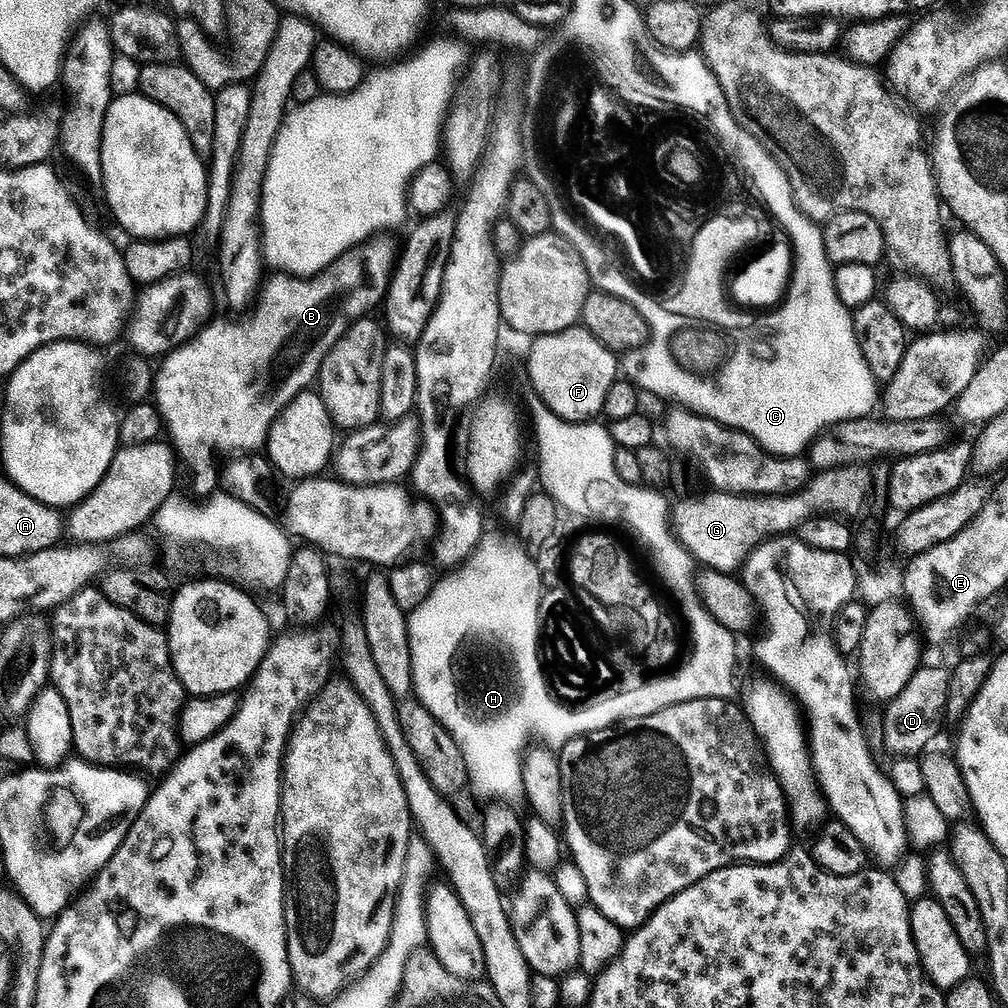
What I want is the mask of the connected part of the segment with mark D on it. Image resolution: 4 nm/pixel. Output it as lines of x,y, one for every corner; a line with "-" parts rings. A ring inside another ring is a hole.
921,667
909,685
887,705
888,713
884,716
884,744
893,753
893,757
919,757
925,750
931,749
936,743
936,735
940,727
946,723
945,712
948,699
951,698
952,673
948,668

